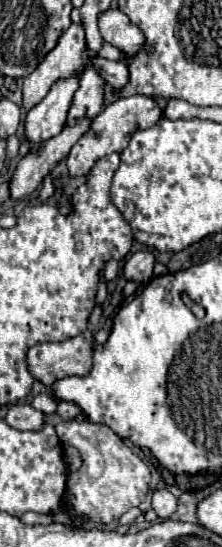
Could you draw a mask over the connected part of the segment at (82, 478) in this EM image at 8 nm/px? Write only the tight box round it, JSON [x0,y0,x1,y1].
[56,420,152,524]

